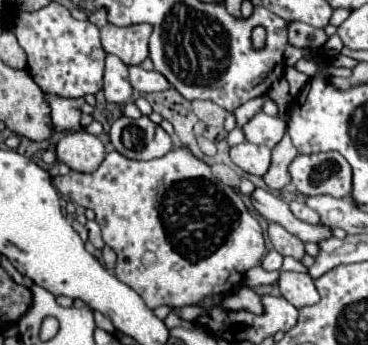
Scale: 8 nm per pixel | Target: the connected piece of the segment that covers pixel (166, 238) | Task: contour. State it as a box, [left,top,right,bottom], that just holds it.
[53,143,265,311]

